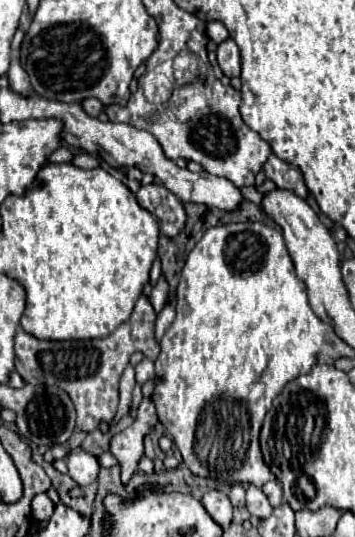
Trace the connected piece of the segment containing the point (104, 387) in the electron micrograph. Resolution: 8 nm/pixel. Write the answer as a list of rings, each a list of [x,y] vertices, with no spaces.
[[[142,295],[132,311],[132,317],[116,331],[102,339],[86,341],[40,341],[26,331],[16,333],[16,371],[30,385],[56,385],[64,389],[76,407],[76,425],[82,431],[94,431],[100,421],[110,421],[118,407],[118,381],[132,353],[142,351],[152,361],[160,353],[154,339],[156,311],[146,295]]]

